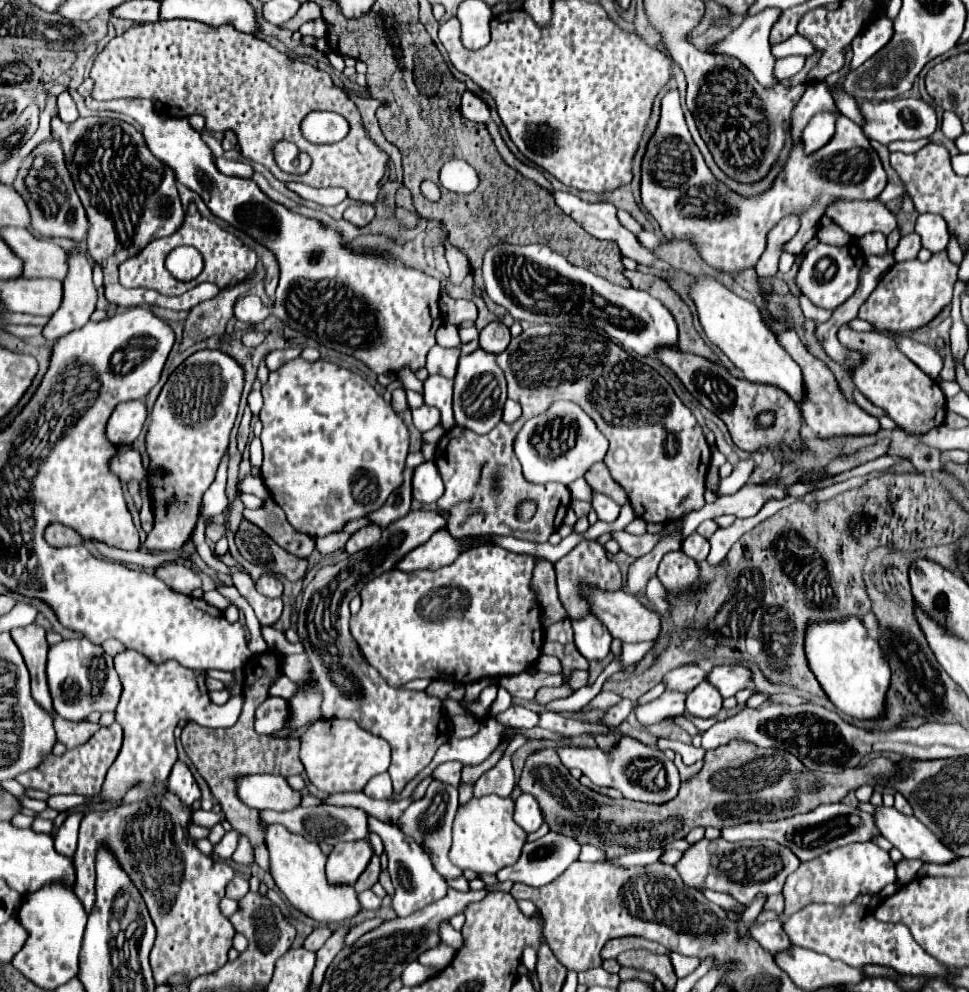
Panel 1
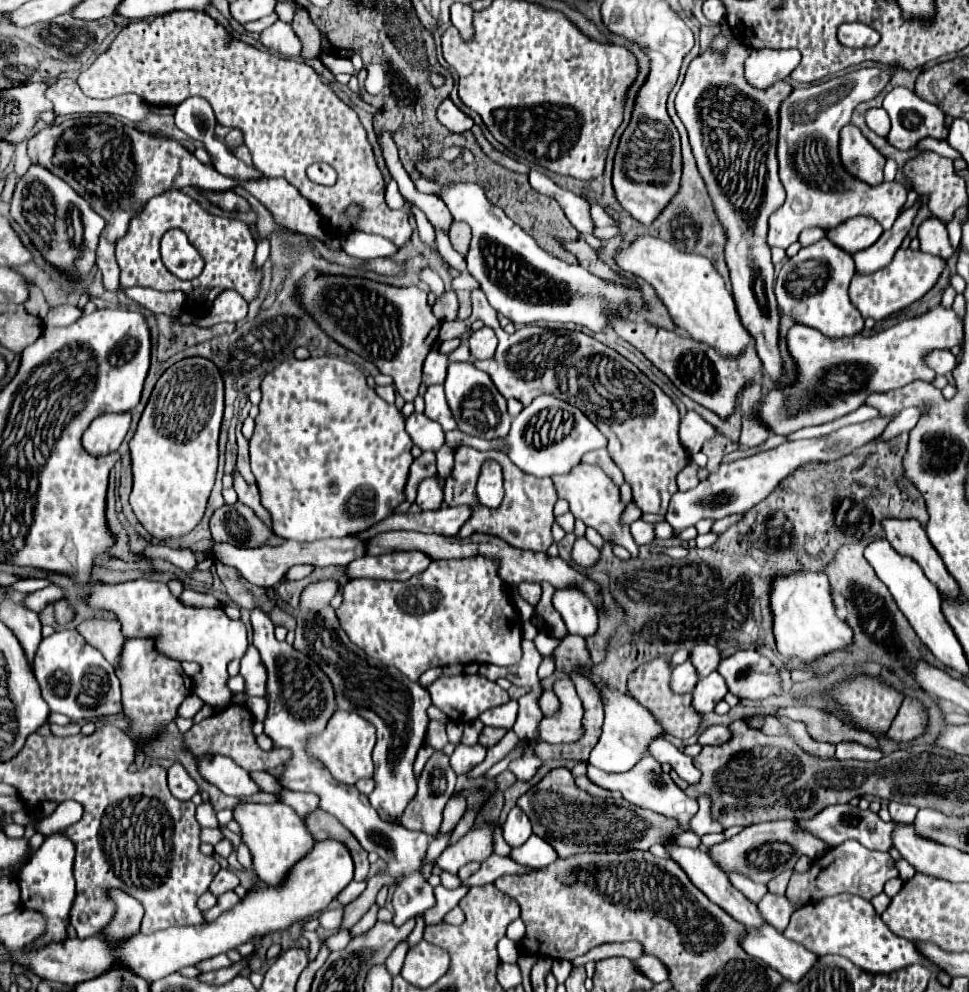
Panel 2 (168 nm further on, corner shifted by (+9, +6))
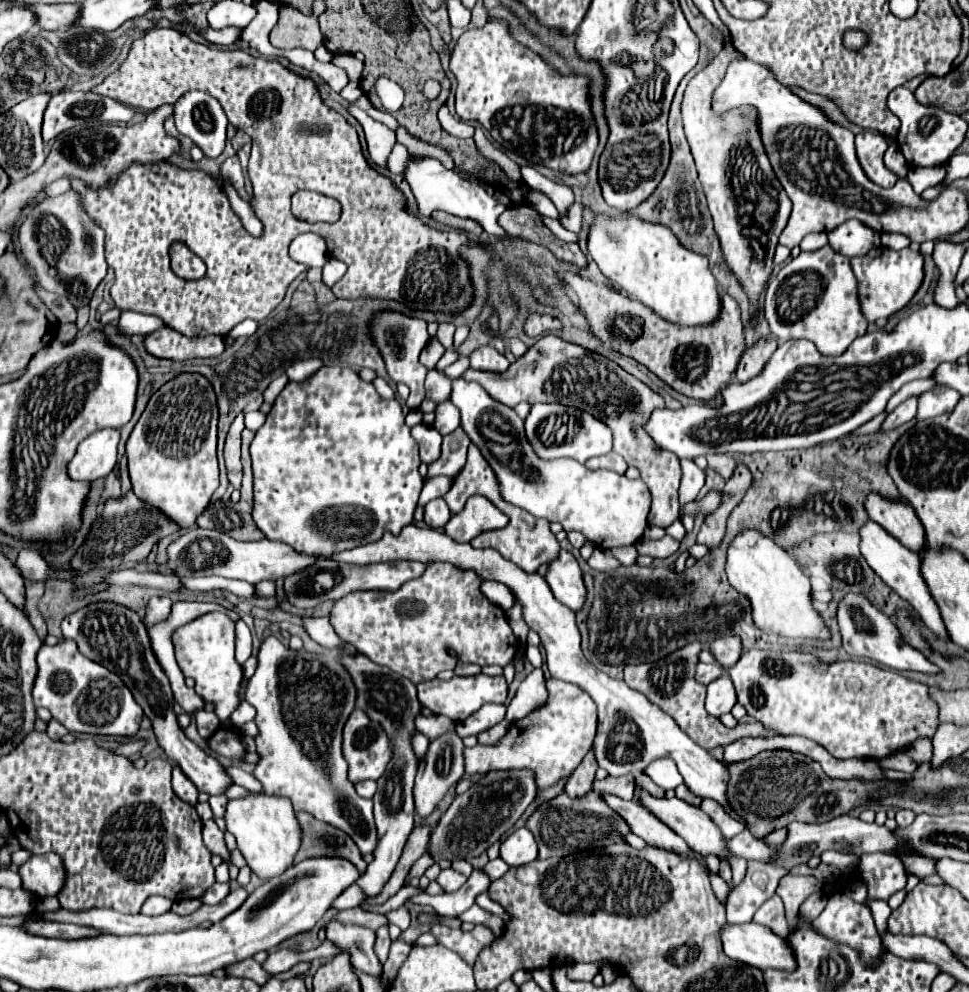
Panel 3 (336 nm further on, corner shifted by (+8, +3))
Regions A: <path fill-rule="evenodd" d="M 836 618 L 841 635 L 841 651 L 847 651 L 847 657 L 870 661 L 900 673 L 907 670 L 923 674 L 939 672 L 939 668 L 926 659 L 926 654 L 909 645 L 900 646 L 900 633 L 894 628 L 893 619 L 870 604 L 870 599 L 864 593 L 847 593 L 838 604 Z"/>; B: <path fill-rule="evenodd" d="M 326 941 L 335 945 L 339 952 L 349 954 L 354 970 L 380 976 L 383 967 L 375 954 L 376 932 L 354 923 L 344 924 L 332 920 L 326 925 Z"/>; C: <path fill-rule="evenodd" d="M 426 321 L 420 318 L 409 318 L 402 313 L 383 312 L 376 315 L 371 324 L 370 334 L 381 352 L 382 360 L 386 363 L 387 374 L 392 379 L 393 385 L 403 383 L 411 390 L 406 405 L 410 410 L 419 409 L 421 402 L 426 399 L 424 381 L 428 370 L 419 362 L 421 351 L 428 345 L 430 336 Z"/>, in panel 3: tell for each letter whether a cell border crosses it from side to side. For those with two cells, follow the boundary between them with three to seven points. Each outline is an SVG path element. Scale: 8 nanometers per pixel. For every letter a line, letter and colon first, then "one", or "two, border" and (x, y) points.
A: one
B: one
C: one

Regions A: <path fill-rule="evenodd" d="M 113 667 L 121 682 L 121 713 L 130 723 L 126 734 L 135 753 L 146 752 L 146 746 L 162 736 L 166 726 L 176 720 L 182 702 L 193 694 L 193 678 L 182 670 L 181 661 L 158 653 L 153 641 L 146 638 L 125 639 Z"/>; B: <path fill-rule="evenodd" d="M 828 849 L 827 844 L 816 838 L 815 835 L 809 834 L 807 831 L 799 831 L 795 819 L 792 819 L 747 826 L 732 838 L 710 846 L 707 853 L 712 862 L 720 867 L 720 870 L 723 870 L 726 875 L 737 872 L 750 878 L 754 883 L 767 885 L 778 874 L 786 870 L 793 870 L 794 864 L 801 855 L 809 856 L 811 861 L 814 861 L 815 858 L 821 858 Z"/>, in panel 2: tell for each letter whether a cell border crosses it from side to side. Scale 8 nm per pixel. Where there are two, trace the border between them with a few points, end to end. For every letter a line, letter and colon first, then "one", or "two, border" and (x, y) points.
A: one
B: one

